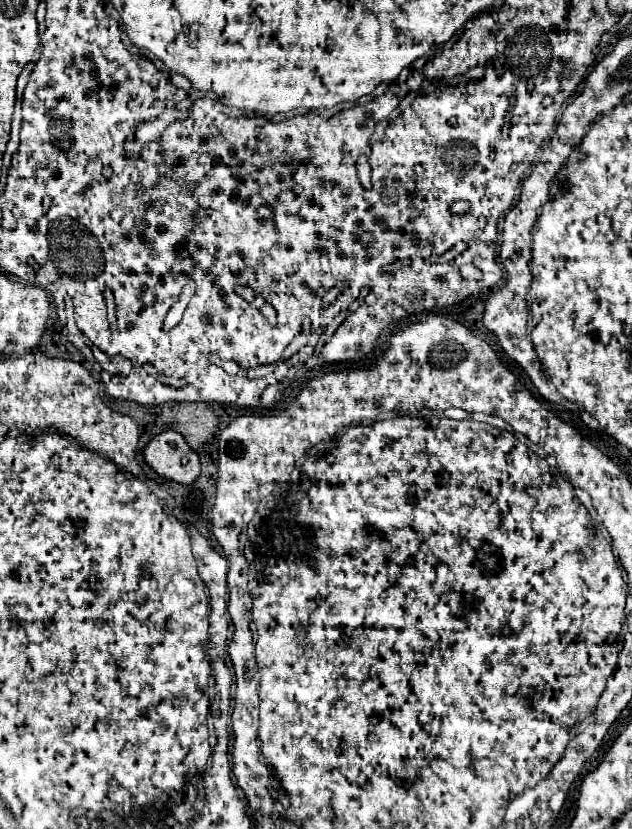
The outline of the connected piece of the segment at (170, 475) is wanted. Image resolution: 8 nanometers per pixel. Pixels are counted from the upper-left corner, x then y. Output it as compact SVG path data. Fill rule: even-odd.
M173 430L155 436L143 448L143 458L159 476L179 484L195 482L201 468L199 456L189 448L185 438ZM183 456L189 460L189 464L181 464Z

